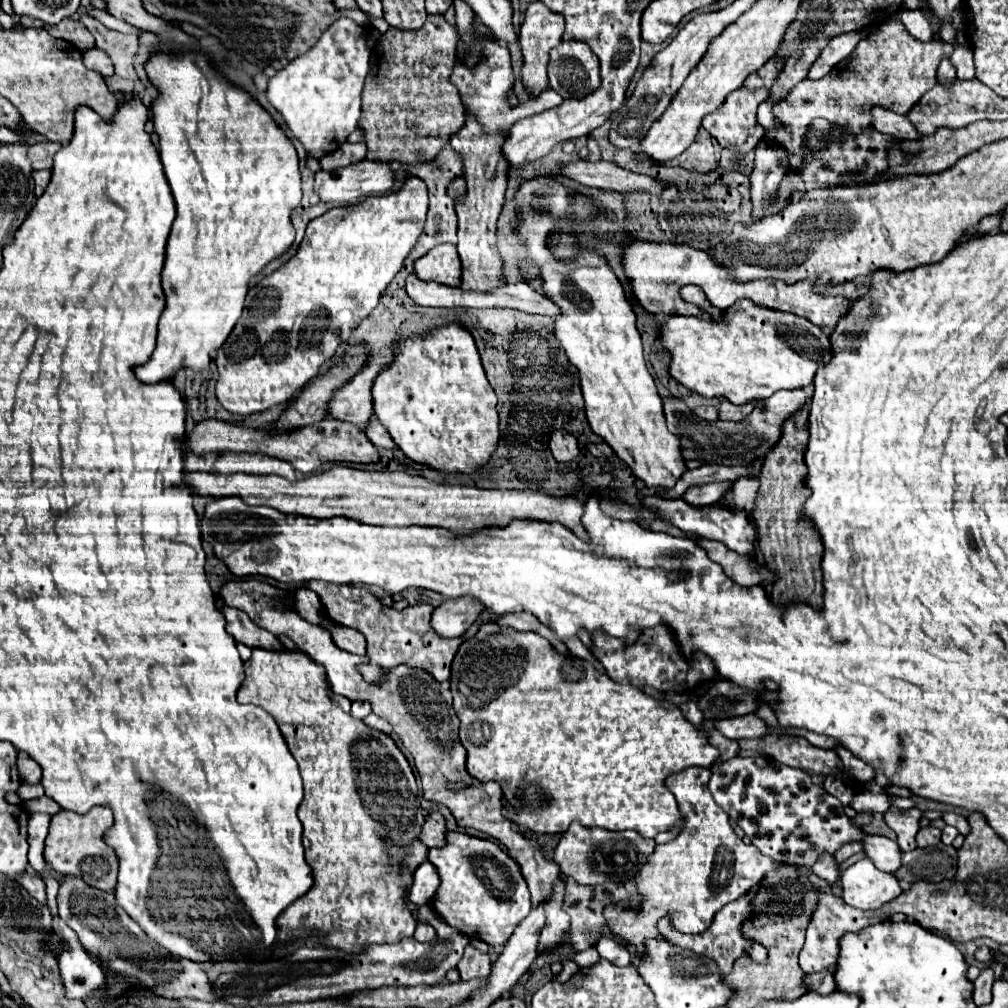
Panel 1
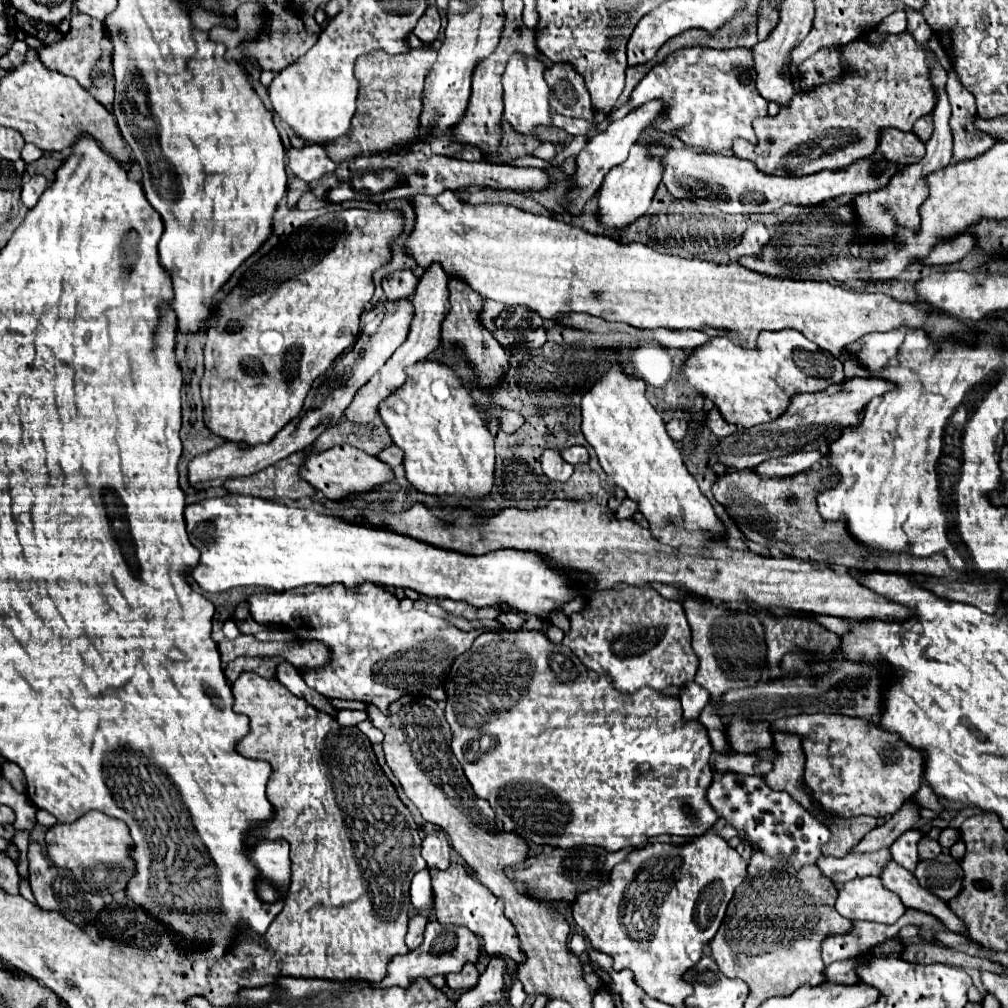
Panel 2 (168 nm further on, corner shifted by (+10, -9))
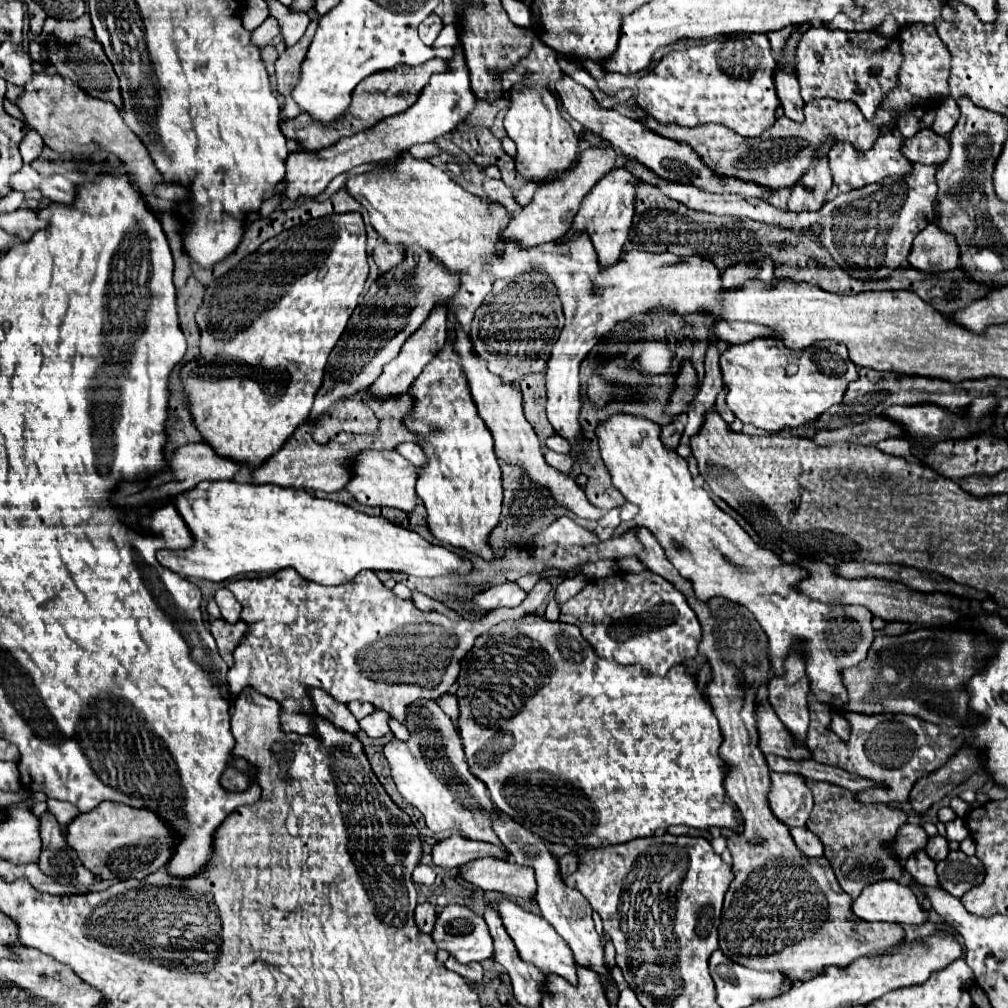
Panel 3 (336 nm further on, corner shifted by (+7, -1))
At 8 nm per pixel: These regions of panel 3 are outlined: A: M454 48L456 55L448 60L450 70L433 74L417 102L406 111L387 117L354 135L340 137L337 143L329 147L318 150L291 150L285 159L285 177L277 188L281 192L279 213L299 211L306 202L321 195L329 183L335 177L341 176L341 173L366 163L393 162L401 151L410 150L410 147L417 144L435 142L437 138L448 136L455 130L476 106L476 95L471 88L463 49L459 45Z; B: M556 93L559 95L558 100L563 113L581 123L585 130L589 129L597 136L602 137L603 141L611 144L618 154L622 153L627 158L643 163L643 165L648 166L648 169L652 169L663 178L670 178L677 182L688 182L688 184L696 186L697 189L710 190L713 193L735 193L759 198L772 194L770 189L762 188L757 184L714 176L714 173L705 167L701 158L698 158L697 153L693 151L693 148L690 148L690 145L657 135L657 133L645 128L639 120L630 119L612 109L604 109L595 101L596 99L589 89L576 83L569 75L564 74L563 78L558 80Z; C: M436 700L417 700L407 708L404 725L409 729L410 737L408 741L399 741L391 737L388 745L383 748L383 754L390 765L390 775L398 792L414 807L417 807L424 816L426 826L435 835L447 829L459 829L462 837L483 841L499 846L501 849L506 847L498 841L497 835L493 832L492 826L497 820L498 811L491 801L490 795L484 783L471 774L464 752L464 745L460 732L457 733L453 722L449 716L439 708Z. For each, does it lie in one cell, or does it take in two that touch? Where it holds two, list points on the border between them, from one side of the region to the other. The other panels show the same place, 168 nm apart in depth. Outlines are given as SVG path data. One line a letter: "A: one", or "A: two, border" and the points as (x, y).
A: one
B: one
C: one

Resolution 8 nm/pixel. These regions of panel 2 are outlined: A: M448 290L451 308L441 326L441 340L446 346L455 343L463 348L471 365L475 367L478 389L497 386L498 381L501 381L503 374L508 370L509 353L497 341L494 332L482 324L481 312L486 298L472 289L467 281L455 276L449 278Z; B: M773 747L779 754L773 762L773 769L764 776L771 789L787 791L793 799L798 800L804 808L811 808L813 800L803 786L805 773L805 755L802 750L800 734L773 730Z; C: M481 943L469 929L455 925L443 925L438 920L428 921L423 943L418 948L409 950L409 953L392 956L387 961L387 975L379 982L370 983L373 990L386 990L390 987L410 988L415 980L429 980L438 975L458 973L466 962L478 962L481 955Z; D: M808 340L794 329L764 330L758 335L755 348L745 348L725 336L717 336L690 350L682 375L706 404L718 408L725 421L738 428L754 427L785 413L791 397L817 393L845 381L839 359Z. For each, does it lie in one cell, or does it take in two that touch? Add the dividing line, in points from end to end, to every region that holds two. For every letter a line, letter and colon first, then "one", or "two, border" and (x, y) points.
A: one
B: one
C: one
D: one

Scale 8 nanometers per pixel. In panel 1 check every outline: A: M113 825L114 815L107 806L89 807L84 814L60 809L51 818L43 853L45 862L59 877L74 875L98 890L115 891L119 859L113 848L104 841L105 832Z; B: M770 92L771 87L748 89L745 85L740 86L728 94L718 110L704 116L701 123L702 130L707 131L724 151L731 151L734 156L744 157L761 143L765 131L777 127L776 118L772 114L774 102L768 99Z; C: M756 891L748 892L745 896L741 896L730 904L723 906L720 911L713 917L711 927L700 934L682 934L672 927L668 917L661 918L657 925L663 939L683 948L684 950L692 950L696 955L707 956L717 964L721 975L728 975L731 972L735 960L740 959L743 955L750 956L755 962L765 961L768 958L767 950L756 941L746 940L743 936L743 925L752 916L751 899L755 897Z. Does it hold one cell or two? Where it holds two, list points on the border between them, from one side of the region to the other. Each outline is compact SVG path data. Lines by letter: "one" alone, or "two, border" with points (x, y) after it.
A: one
B: two, border (767, 100), (756, 110), (757, 122), (765, 130)
C: one

